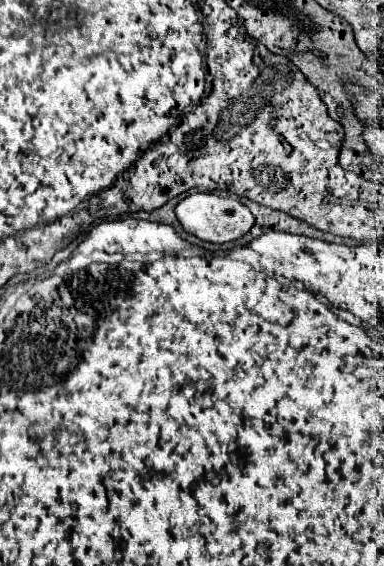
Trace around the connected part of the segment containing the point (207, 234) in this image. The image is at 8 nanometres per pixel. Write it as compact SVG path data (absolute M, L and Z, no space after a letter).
M189 194L187 198L183 198L177 208L175 214L179 218L179 222L183 224L185 232L205 240L205 242L213 242L213 244L225 244L225 242L233 242L243 238L255 224L255 218L251 214L251 210L247 206L243 206L239 200L233 198L223 198L223 196L215 196L215 194Z

